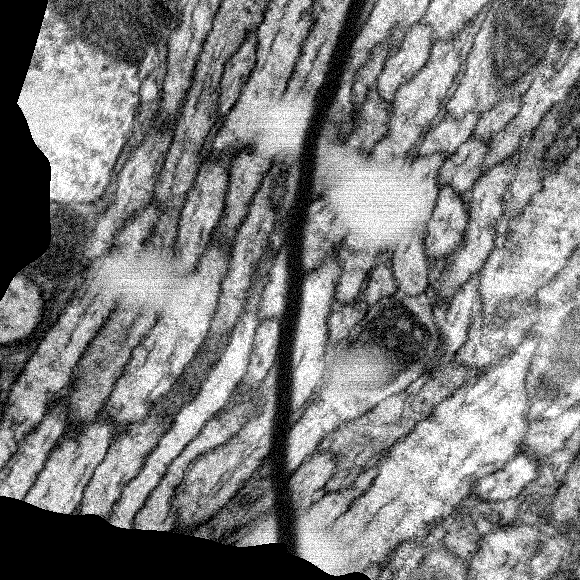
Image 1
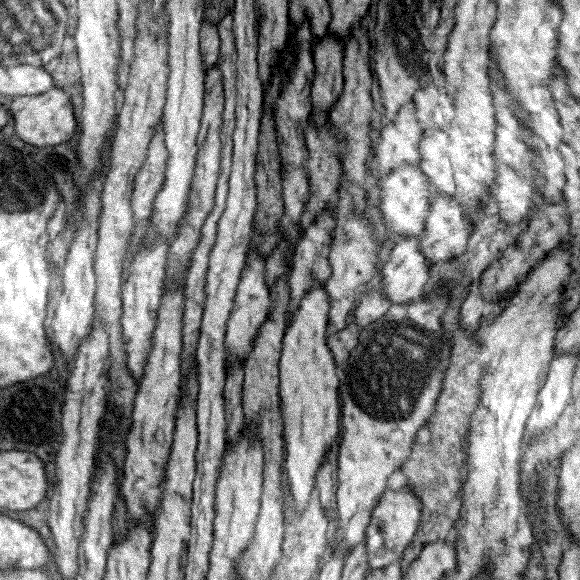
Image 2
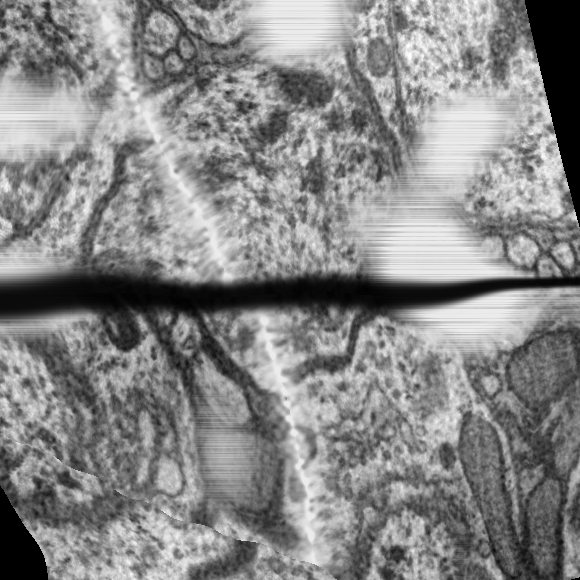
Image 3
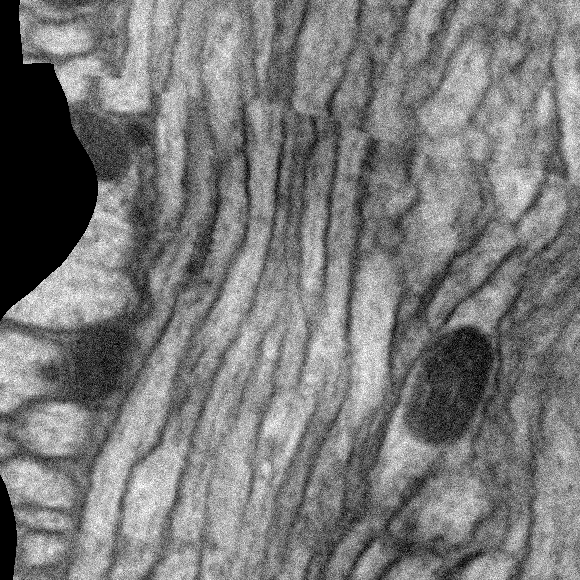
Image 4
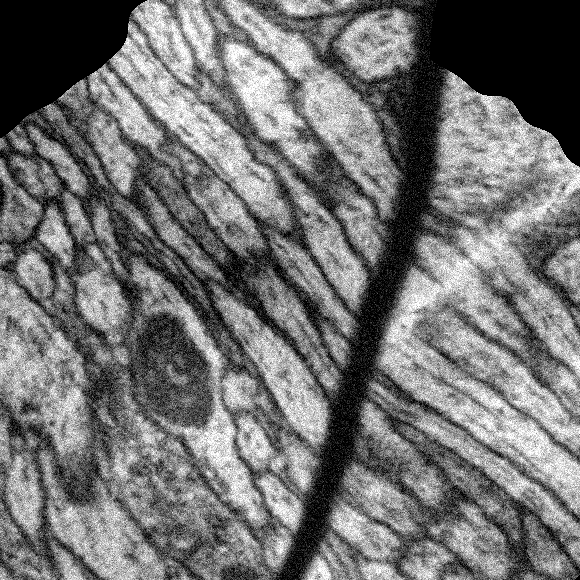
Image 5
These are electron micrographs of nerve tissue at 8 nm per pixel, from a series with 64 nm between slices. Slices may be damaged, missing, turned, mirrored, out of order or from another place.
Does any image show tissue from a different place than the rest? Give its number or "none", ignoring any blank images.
3

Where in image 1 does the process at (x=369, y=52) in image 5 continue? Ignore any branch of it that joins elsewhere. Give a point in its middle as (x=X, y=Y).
(x=5, y=307)

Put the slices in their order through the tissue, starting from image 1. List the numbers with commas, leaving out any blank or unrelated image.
1, 2, 4, 5

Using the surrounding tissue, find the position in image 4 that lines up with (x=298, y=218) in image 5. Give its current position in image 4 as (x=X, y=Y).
(x=257, y=342)

